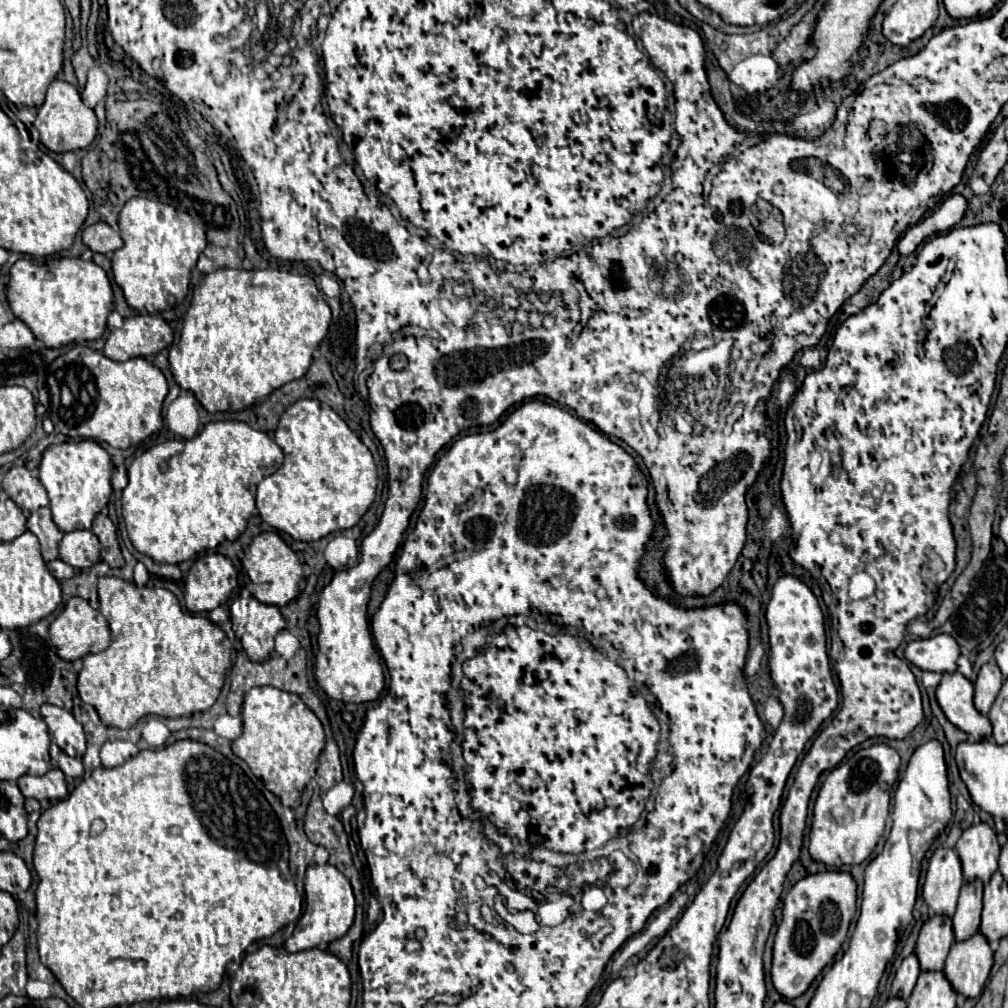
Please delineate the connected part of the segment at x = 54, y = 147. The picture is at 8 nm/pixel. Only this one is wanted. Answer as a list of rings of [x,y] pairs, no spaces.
[[[54,80],[48,86],[46,100],[42,108],[36,114],[34,126],[40,132],[40,142],[50,150],[50,152],[74,152],[90,146],[96,138],[98,130],[98,118],[92,108],[86,108],[84,102],[80,100],[80,92],[68,84],[66,80]]]

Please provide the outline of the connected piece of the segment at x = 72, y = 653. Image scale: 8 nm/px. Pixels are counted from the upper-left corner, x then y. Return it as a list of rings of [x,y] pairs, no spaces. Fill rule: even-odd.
[[[70,598],[64,606],[64,610],[56,616],[56,620],[50,624],[50,640],[58,648],[58,656],[62,660],[78,660],[86,656],[88,652],[102,652],[110,646],[110,628],[106,618],[100,614],[100,610],[94,610],[84,598]]]

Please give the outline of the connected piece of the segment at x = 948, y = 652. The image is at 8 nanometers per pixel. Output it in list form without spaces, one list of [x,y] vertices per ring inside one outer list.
[[[950,634],[912,640],[904,650],[904,658],[910,664],[930,672],[956,672],[958,656],[960,646]]]

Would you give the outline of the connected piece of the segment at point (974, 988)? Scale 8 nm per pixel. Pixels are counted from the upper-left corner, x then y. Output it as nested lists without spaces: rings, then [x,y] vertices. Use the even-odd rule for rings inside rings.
[[[982,932],[972,934],[968,940],[954,942],[946,958],[944,974],[958,994],[974,998],[980,994],[990,968],[994,964],[994,950]]]

